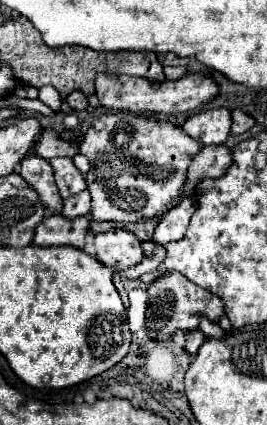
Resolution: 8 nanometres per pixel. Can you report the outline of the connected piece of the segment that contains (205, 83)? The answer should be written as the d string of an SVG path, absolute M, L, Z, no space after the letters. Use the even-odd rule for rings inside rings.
M99 73L95 79L97 97L103 107L113 111L131 111L131 113L161 113L161 115L179 115L193 111L205 103L209 103L217 95L217 83L203 73L187 73L177 81L163 81L153 83L143 77L133 75L113 75L113 73Z

